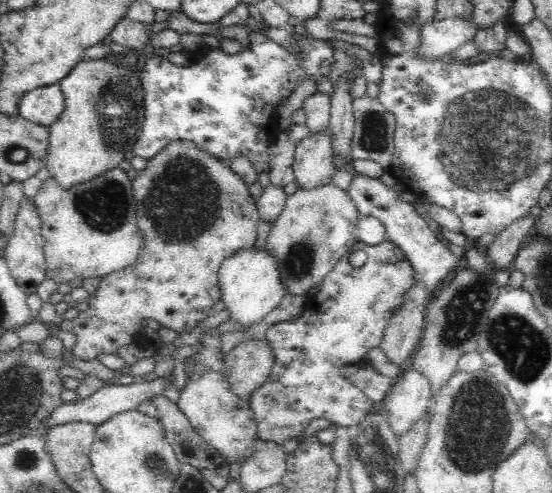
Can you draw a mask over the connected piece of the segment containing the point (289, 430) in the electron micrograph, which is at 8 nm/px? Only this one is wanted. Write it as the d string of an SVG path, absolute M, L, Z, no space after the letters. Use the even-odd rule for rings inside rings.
M384 239L377 245L367 245L361 241L355 241L348 246L347 252L340 255L340 260L337 262L337 265L334 265L333 271L330 271L320 284L321 291L315 295L315 305L313 305L313 311L315 311L315 313L313 313L313 317L315 317L317 321L307 321L301 329L297 329L297 331L293 329L293 333L289 333L293 323L276 323L268 327L266 336L268 337L269 345L271 346L274 355L273 365L270 369L269 377L267 377L264 383L261 384L255 391L253 391L247 399L250 409L254 414L256 437L258 440L262 440L263 442L275 442L277 445L282 447L285 441L289 441L291 439L293 440L294 438L298 439L306 431L306 427L316 420L328 420L333 425L337 425L337 427L343 426L349 428L351 431L353 430L357 423L365 417L365 413L367 413L367 411L372 409L375 405L361 390L357 389L354 385L351 385L346 378L341 375L339 367L347 364L359 365L364 363L364 361L367 360L367 351L378 347L379 341L381 341L381 336L383 335L383 330L385 329L386 321L389 319L391 312L400 303L403 303L403 292L412 284L412 281L414 280L412 279L413 273L414 271L412 270L412 265L408 262L408 258L406 258L405 254L389 239ZM353 251L365 251L367 254L367 260L363 266L356 268L349 262L349 253Z

